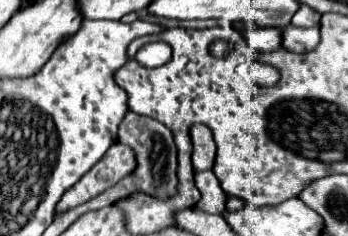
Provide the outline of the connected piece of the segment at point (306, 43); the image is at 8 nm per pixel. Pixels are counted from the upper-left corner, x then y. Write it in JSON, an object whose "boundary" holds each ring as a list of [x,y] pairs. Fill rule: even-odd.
{"boundary":[[[287,25],[283,27],[283,41],[281,47],[293,53],[303,53],[303,51],[311,51],[313,47],[317,47],[319,43],[319,27],[295,27],[295,25]]]}

